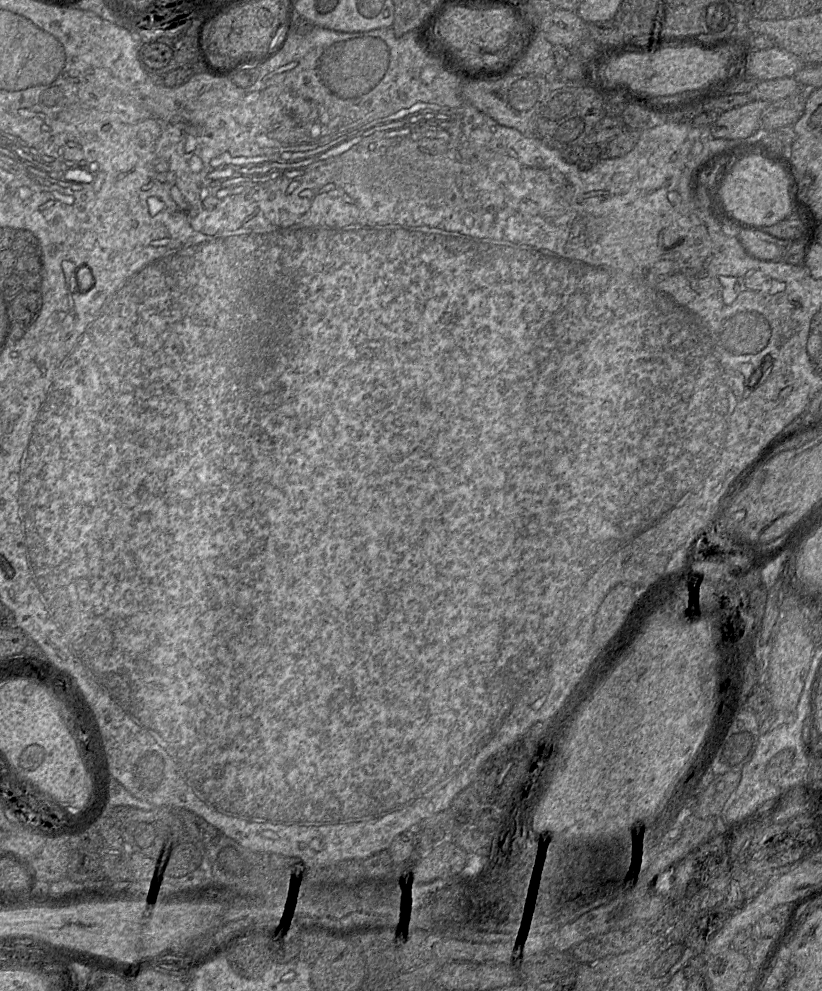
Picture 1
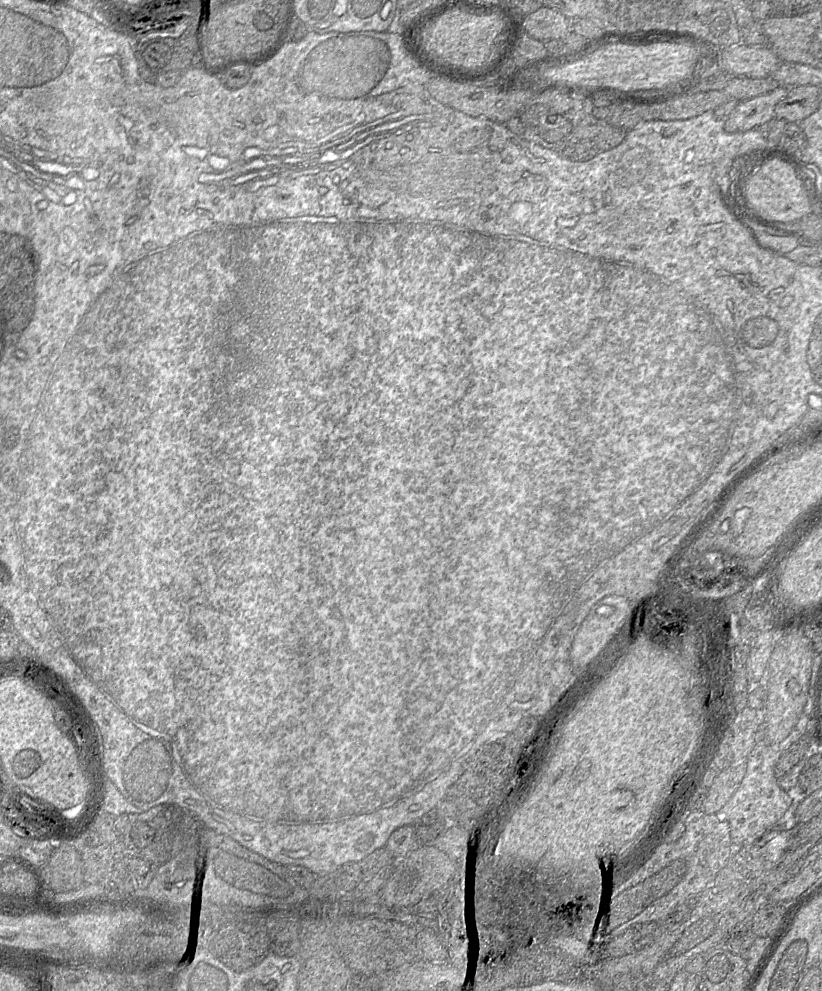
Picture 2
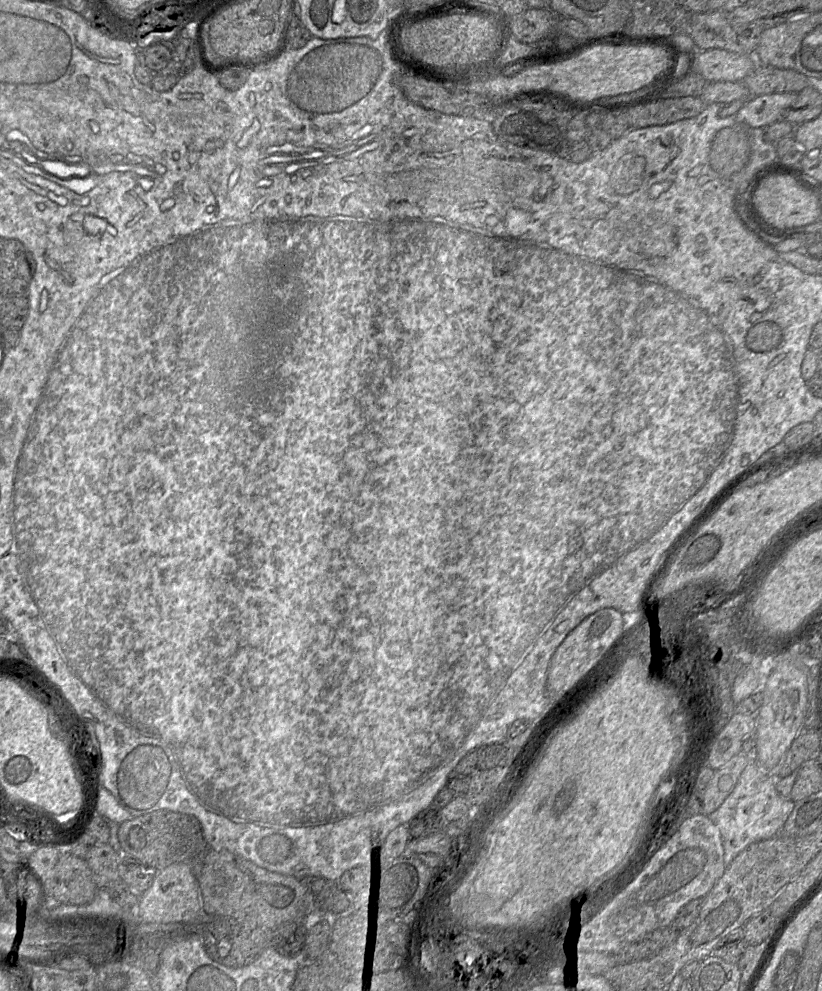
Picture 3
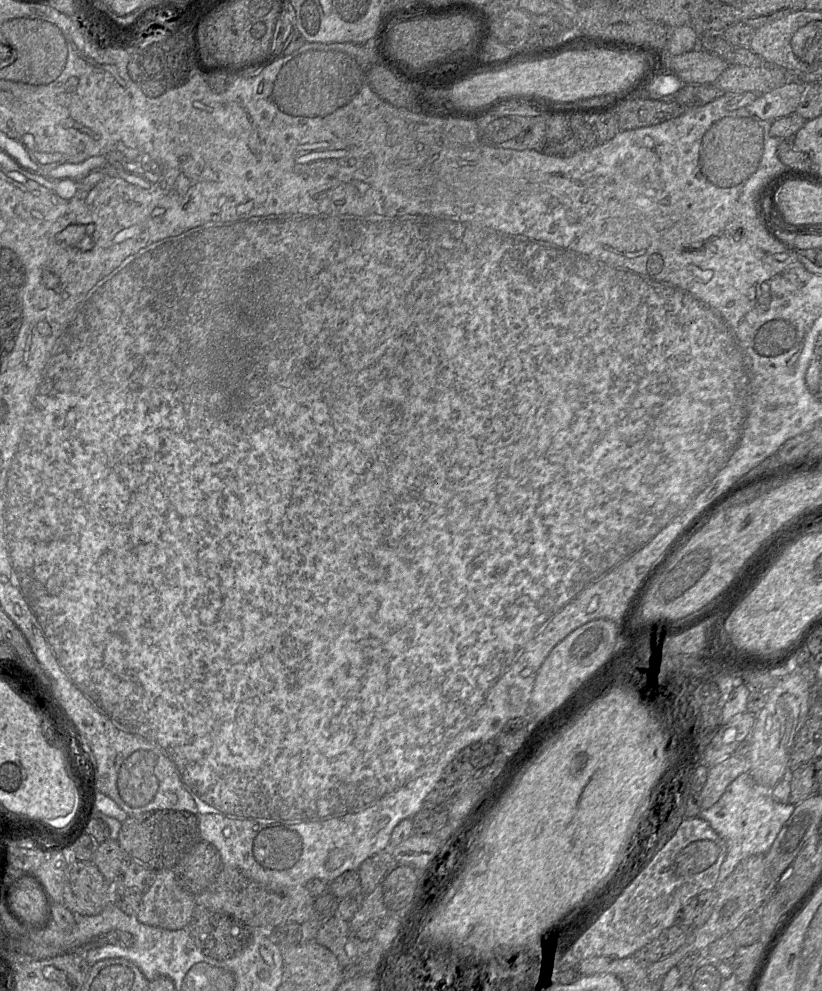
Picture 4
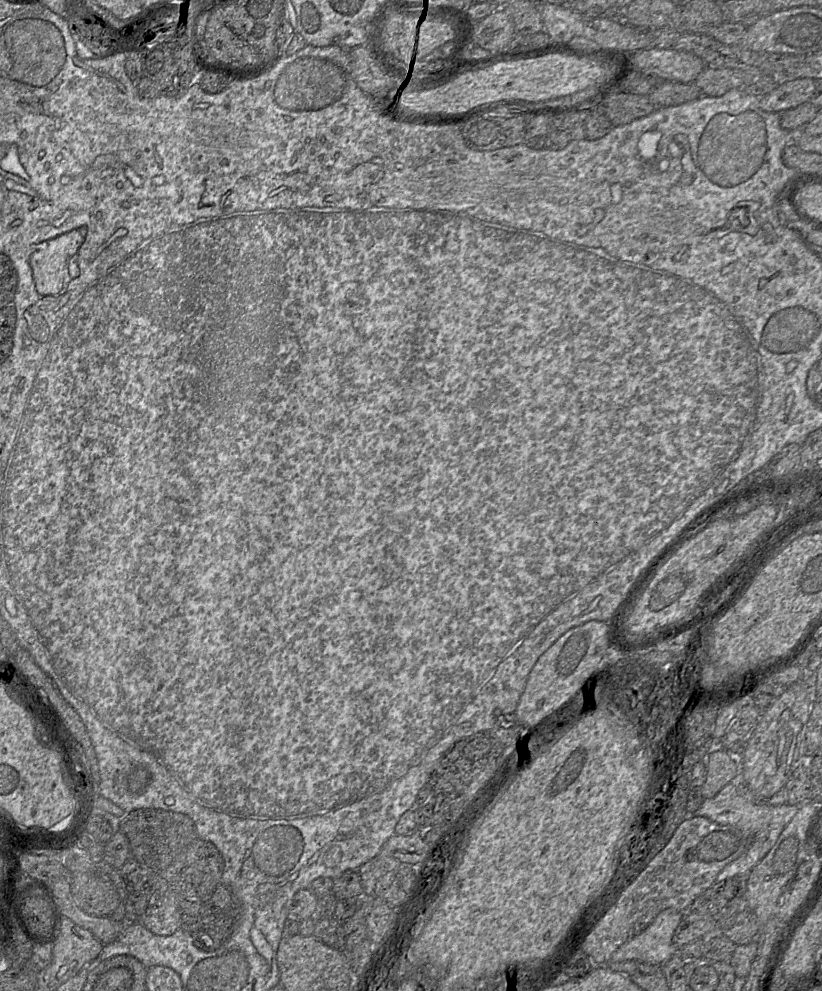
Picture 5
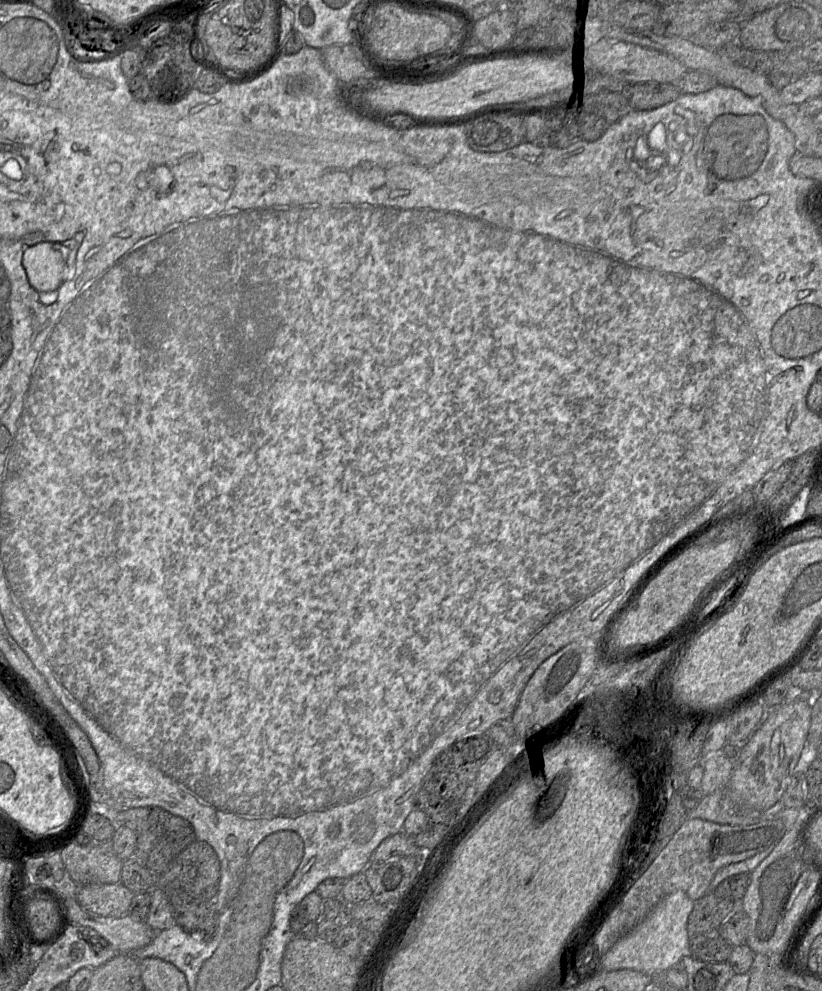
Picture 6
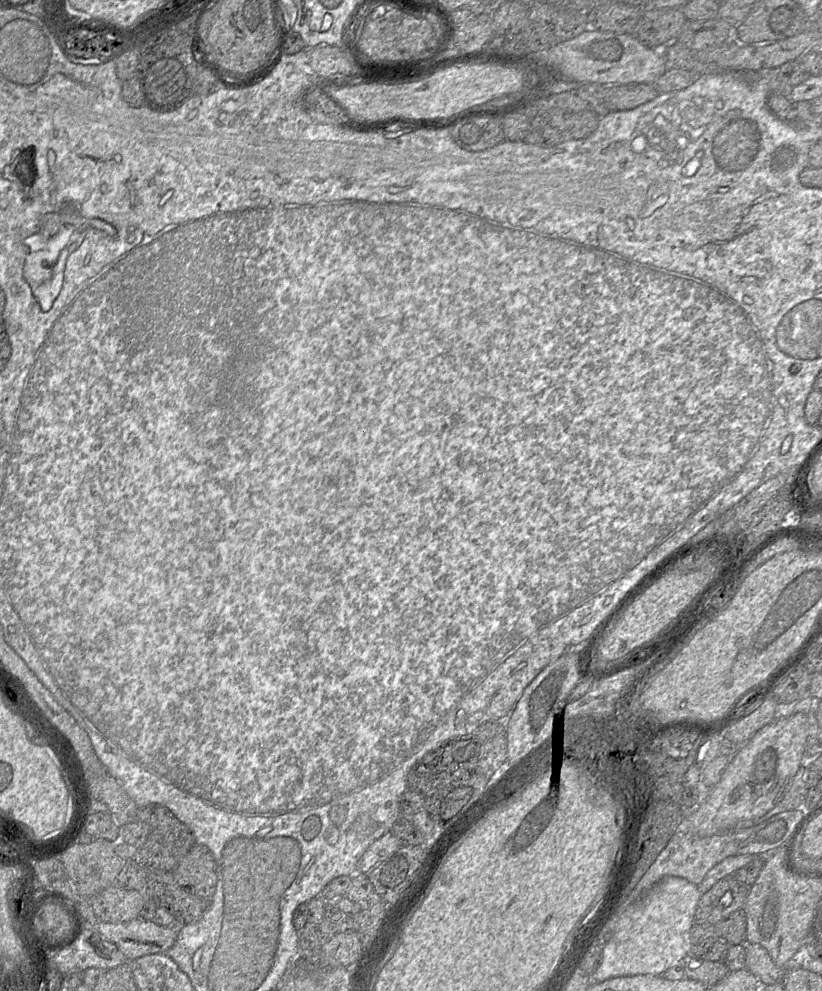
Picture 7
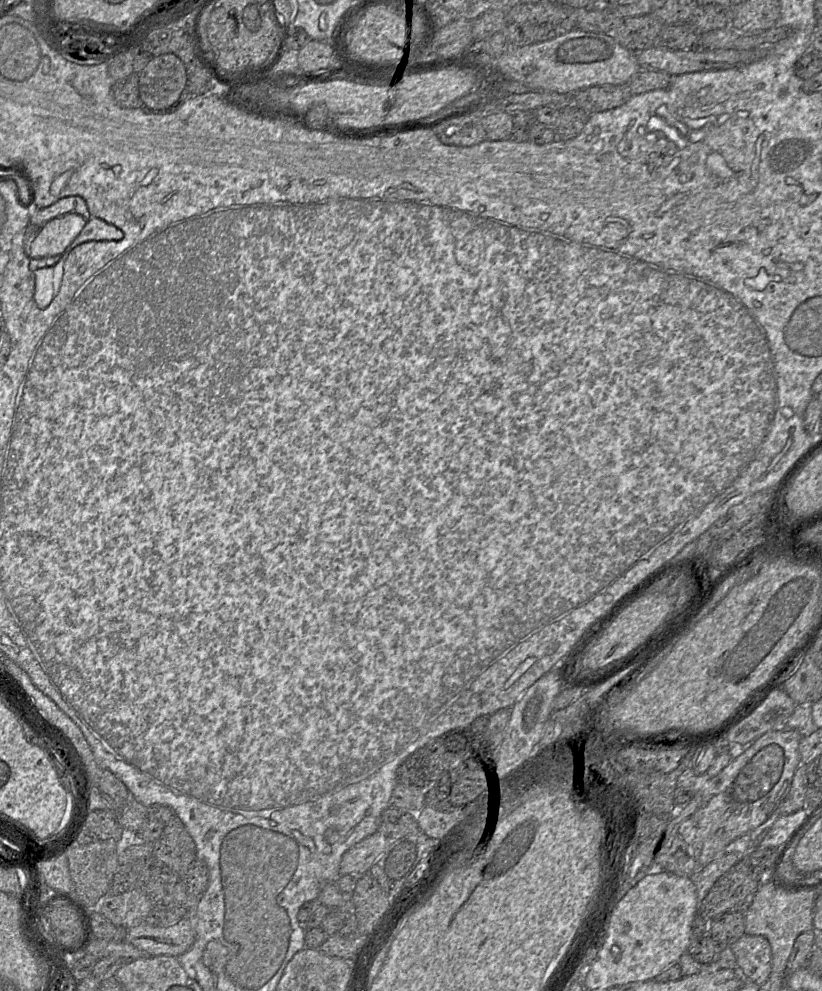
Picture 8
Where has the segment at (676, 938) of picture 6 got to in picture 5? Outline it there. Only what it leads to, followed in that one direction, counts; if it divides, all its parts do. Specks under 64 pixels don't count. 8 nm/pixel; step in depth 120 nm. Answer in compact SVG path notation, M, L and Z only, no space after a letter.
M674 908L661 911L645 930L621 945L612 954L610 961L635 960L663 965L677 953L673 934L682 918L683 912Z

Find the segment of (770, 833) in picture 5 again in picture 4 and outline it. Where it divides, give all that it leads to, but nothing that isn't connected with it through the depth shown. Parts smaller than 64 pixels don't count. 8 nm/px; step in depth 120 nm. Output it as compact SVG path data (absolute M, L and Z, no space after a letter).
M745 772L727 787L716 804L700 812L698 817L707 821L727 845L727 855L720 867L718 885L742 860L752 855L766 854L769 851L781 828L795 809L795 805L789 803L789 796L788 776L773 788L764 788L754 781L749 772Z

